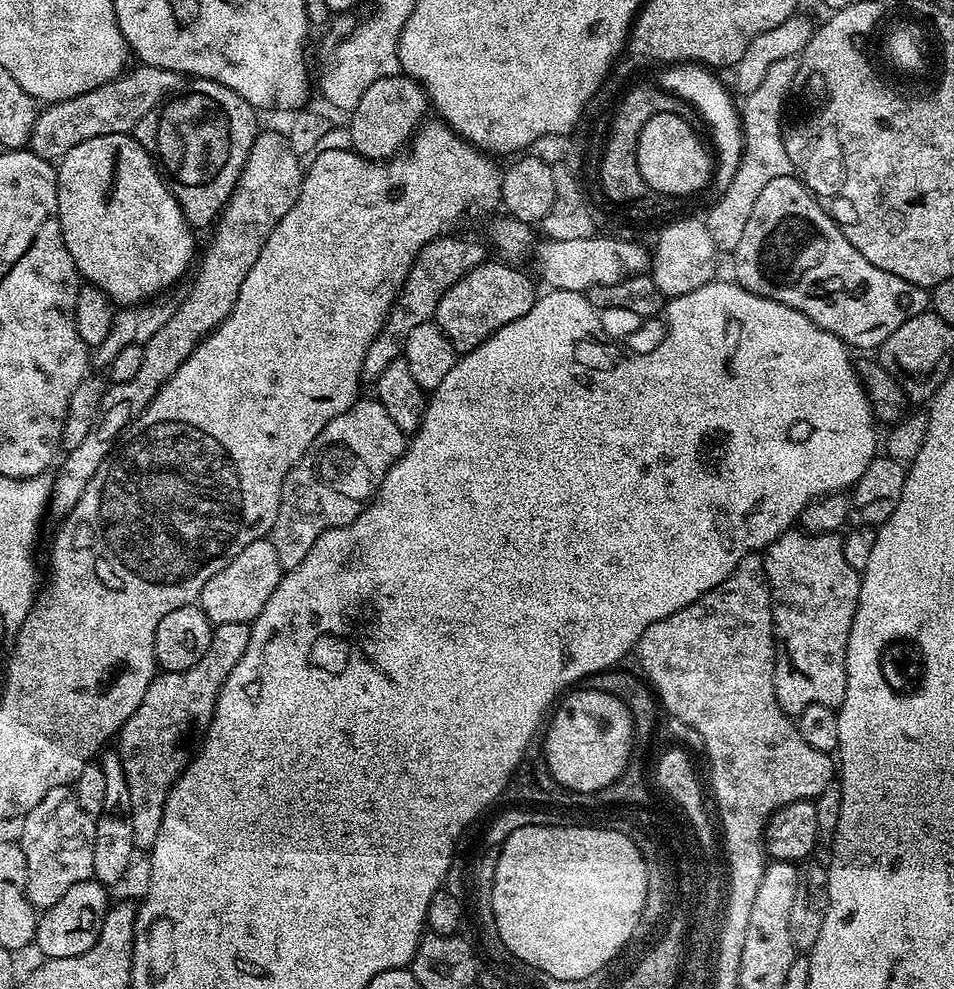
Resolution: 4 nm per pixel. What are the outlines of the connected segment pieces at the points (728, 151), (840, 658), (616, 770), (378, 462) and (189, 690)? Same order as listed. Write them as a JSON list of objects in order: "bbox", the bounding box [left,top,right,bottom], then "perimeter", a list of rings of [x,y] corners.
[{"bbox":[658,64,743,193],"perimeter":[[[670,64],[659,69],[660,80],[658,79],[659,87],[665,88],[670,94],[674,94],[678,98],[687,100],[689,104],[693,105],[698,113],[699,119],[705,120],[708,124],[716,124],[716,129],[712,132],[712,140],[716,143],[716,152],[714,148],[715,164],[714,164],[714,188],[716,184],[716,192],[722,193],[730,186],[731,179],[734,178],[735,172],[738,170],[740,156],[743,154],[743,134],[739,127],[732,128],[731,120],[734,120],[734,104],[732,108],[732,100],[728,97],[728,92],[711,76],[713,73],[707,67],[699,64]]]},{"bbox":[763,530,861,717],"perimeter":[[[789,530],[782,533],[773,544],[769,544],[763,553],[764,569],[770,586],[770,598],[772,599],[772,635],[776,637],[776,669],[774,670],[774,694],[778,698],[778,706],[790,717],[798,717],[806,706],[821,704],[839,709],[840,703],[846,698],[846,650],[850,638],[850,626],[854,622],[854,614],[860,597],[861,573],[850,566],[844,557],[843,539],[835,532],[823,532],[821,536],[814,536],[811,532],[803,530]]]},{"bbox":[542,686,633,794],"perimeter":[[[580,686],[559,701],[555,712],[547,721],[542,761],[553,778],[571,792],[599,794],[615,783],[627,768],[627,759],[633,756],[630,710],[618,697]]]},{"bbox":[270,398,405,569],"perimeter":[[[375,398],[357,400],[350,406],[350,410],[338,414],[338,418],[329,422],[318,434],[318,438],[305,456],[293,463],[282,482],[278,518],[274,518],[274,526],[270,533],[274,550],[278,550],[281,569],[297,568],[306,558],[306,554],[310,554],[314,542],[318,542],[318,538],[326,530],[341,528],[354,522],[354,518],[358,518],[358,514],[379,490],[390,466],[394,466],[394,462],[403,454],[405,447],[405,432],[394,426],[390,414],[386,414],[386,406],[382,406]]]},{"bbox":[118,622,250,849],"perimeter":[[[226,622],[217,624],[212,629],[212,641],[210,650],[202,654],[202,658],[190,670],[185,672],[161,671],[150,682],[150,690],[146,690],[146,698],[130,714],[128,721],[120,727],[118,733],[118,751],[122,758],[122,766],[126,770],[126,782],[130,786],[130,814],[132,815],[132,829],[134,830],[134,842],[137,849],[151,849],[152,843],[158,838],[158,826],[162,826],[164,817],[164,803],[168,797],[168,792],[176,783],[181,772],[188,767],[190,751],[188,747],[192,744],[192,739],[199,737],[208,731],[208,723],[212,721],[214,706],[230,670],[246,654],[246,642],[250,642],[250,627],[238,622]]]}]

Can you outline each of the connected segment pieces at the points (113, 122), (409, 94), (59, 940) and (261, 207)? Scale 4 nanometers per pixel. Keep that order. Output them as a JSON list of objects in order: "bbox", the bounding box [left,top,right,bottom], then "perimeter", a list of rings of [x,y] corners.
[{"bbox":[30,64,185,162],"perimeter":[[[140,64],[133,72],[125,71],[116,79],[86,94],[78,94],[69,100],[59,100],[57,104],[47,105],[34,122],[30,150],[44,160],[56,162],[83,140],[102,138],[102,134],[131,133],[138,122],[142,122],[142,118],[146,118],[146,114],[154,110],[154,106],[179,92],[185,84],[185,77],[174,70]]]},{"bbox":[346,74,430,160],"perimeter":[[[403,74],[378,78],[378,82],[369,86],[366,94],[358,98],[358,106],[350,110],[349,116],[352,117],[346,121],[346,127],[350,132],[351,151],[366,157],[367,160],[391,160],[421,127],[427,108],[429,111],[430,97],[417,80]]]},{"bbox":[35,878,110,958],"perimeter":[[[94,878],[86,882],[78,882],[78,886],[70,886],[54,906],[43,909],[42,915],[36,921],[35,951],[41,952],[41,957],[74,958],[78,954],[86,954],[90,946],[98,938],[102,930],[102,922],[110,907],[109,889]]]},{"bbox":[51,131,305,518],"perimeter":[[[261,131],[257,135],[254,146],[250,146],[244,169],[240,171],[240,182],[214,225],[212,245],[201,262],[199,259],[200,270],[188,297],[185,295],[181,299],[170,322],[166,322],[166,326],[162,326],[162,330],[158,330],[154,338],[143,344],[142,367],[138,369],[138,374],[134,374],[130,382],[105,387],[94,426],[90,426],[82,446],[67,449],[68,457],[59,461],[52,481],[51,515],[63,518],[70,514],[70,510],[74,510],[74,506],[78,506],[82,490],[90,486],[90,478],[98,474],[98,466],[102,466],[104,459],[112,453],[113,445],[124,429],[148,409],[158,390],[162,390],[162,386],[178,370],[178,366],[182,366],[182,362],[190,358],[190,354],[203,342],[204,337],[210,335],[228,317],[238,298],[238,290],[242,290],[242,282],[246,282],[246,274],[250,274],[250,266],[258,262],[258,254],[262,254],[262,246],[266,246],[266,238],[274,234],[274,226],[278,226],[278,222],[282,222],[282,218],[290,214],[290,206],[298,202],[300,182],[304,179],[304,174],[305,169],[300,167],[300,157],[291,149],[283,131]]]}]

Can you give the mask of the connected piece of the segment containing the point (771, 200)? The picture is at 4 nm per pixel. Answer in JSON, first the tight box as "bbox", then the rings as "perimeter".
{"bbox":[734,175,930,350],"perimeter":[[[795,175],[775,178],[763,187],[754,201],[754,210],[750,210],[750,218],[746,218],[746,227],[742,229],[742,238],[736,247],[734,259],[735,283],[743,286],[747,292],[770,298],[782,306],[790,306],[806,314],[810,322],[834,334],[852,350],[879,349],[880,344],[886,342],[886,338],[890,338],[898,326],[902,326],[902,322],[910,322],[910,318],[925,312],[930,304],[929,289],[914,286],[898,278],[898,274],[878,270],[874,262],[866,262],[866,258],[862,258],[862,254],[850,246],[839,224],[829,218],[819,199]]]}

